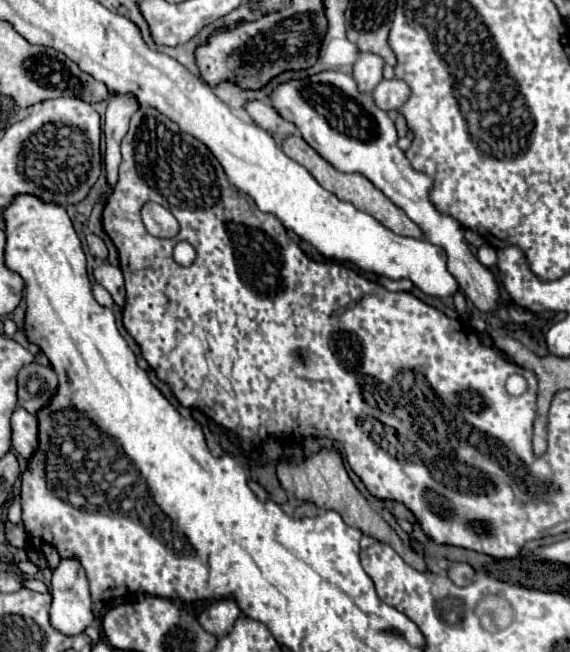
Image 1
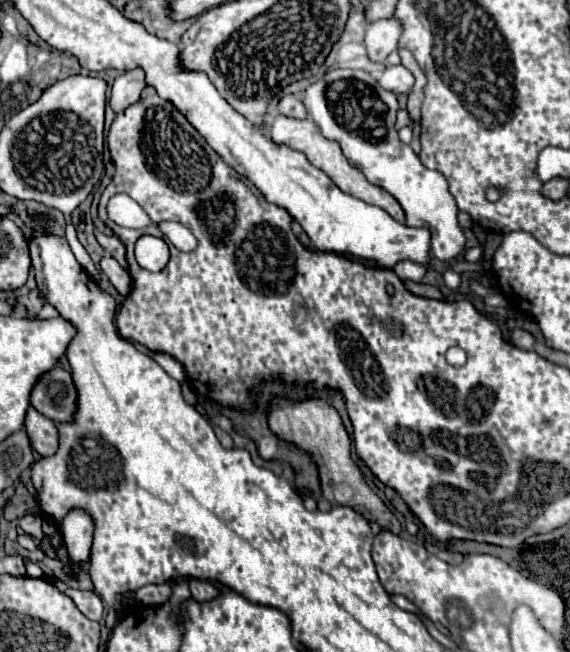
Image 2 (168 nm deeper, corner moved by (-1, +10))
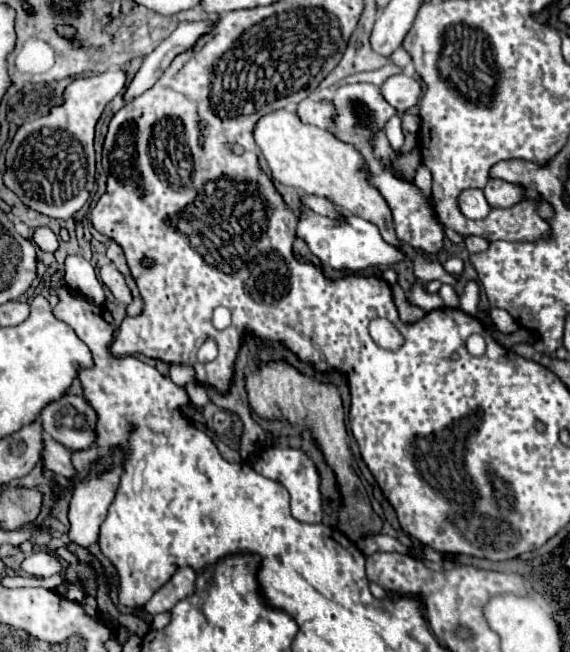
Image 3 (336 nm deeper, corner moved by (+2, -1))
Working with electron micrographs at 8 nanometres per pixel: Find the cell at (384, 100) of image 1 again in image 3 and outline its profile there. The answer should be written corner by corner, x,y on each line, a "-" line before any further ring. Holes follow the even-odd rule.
403,73
389,77
383,85
381,85
381,95
385,97
387,103
391,103
399,113
411,109
421,93
421,85
413,79
407,77

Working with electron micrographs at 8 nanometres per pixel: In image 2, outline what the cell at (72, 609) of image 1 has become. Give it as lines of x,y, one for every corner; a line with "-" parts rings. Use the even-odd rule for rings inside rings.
72,508
62,520
62,534
72,564
80,568
80,564
90,556
92,534
94,534
92,516
82,508

